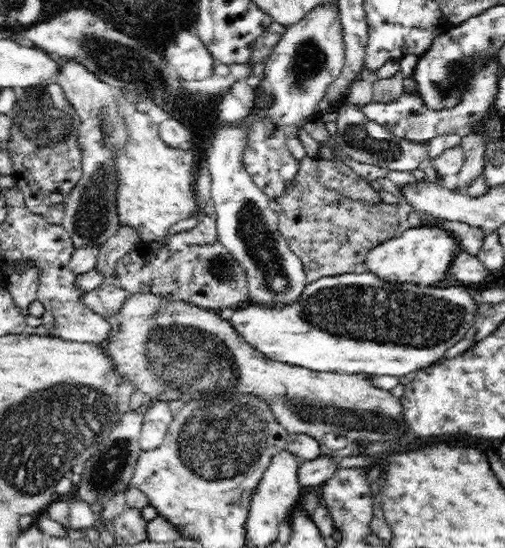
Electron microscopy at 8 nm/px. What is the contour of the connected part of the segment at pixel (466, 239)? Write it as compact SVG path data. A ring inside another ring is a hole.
M421 214L421 218L427 226L435 226L449 232L455 238L460 250L464 250L473 256L476 256L483 246L486 233L479 228L471 227L463 222L451 222L441 218L433 218L426 214Z

